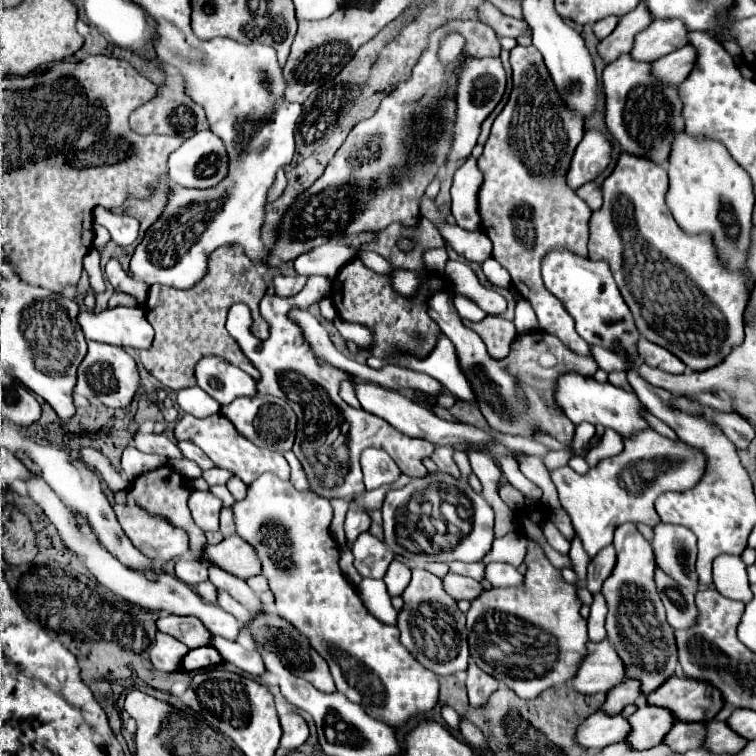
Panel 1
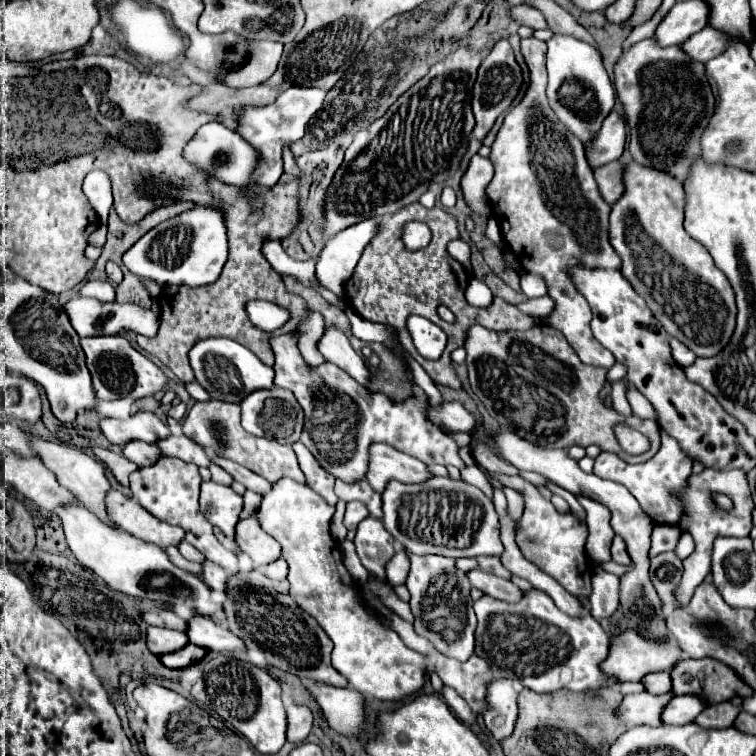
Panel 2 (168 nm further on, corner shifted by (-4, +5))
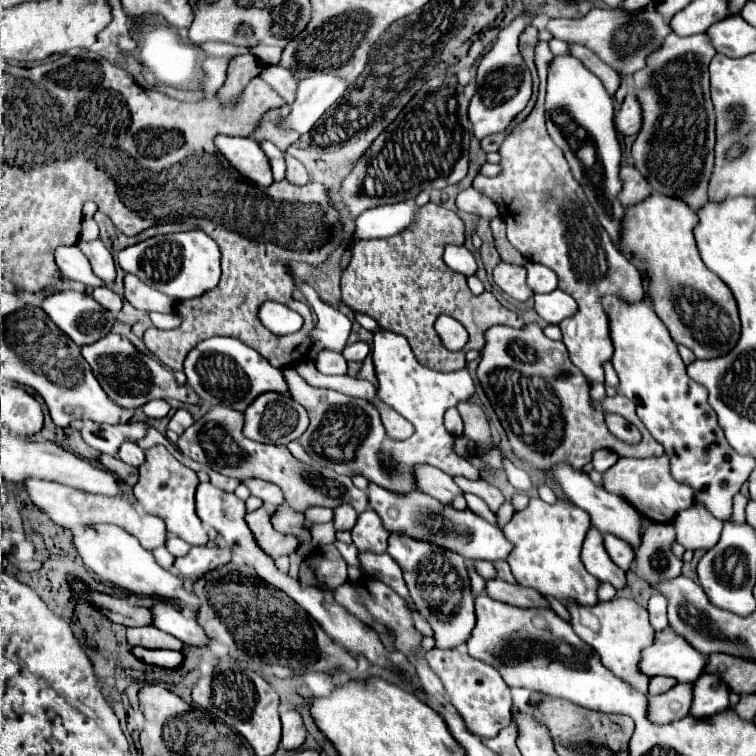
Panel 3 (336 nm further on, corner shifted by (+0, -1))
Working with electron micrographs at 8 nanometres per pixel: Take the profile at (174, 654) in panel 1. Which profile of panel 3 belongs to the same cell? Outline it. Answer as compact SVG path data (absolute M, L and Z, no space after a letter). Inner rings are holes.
M137 626L127 628L127 642L131 646L143 646L143 648L169 648L169 650L183 650L183 644L173 638L171 634L165 634L153 626Z

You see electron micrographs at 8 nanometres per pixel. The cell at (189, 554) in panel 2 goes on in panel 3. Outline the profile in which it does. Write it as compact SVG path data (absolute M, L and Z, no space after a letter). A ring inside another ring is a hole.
M169 536L167 542L165 542L165 548L167 548L173 556L185 556L191 546L189 546L187 542L183 542L181 538L177 538L177 536Z

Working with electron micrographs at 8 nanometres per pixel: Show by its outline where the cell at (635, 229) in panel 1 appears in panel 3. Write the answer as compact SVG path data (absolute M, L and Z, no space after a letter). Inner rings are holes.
M653 192L641 206L629 206L629 226L625 226L625 242L629 242L629 250L637 250L637 258L645 258L649 262L649 270L653 270L653 282L645 286L645 290L653 290L653 310L669 328L675 344L683 344L697 358L719 358L733 350L739 340L741 320L737 302L729 286L715 276L701 260L693 228L697 226L697 214L685 206L685 202L677 202L675 198L661 198L661 194Z

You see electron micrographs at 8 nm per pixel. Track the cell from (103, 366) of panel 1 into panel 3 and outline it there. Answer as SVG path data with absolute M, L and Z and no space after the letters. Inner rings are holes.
M109 332L105 338L101 338L93 344L81 346L81 354L91 364L95 378L107 390L109 398L113 398L123 408L139 408L155 398L165 398L165 400L175 398L175 400L181 400L187 404L201 404L203 402L187 384L179 384L175 380L175 374L167 366L157 362L157 358L139 352L121 334Z

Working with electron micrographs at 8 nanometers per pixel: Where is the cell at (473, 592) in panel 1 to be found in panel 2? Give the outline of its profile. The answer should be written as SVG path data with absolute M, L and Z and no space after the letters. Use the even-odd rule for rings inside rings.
M479 568L467 572L467 578L473 588L479 588L487 596L507 600L507 602L517 602L521 598L521 590L513 582L493 576L493 574L487 574L487 572L481 572Z

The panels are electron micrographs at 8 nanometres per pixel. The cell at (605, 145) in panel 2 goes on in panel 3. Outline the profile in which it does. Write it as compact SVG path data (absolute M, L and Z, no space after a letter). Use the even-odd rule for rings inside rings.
M627 94L621 110L615 116L615 126L621 134L629 136L629 134L637 134L641 130L641 104L637 100L635 94Z

